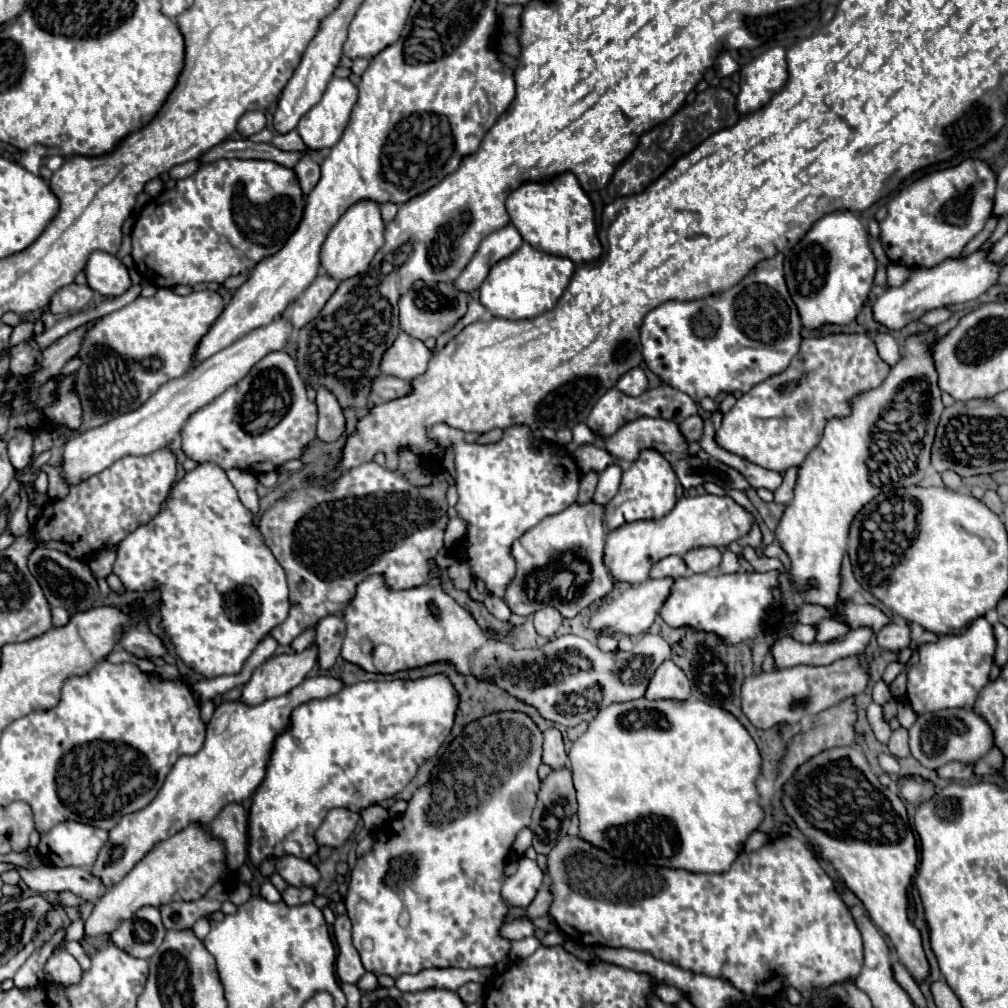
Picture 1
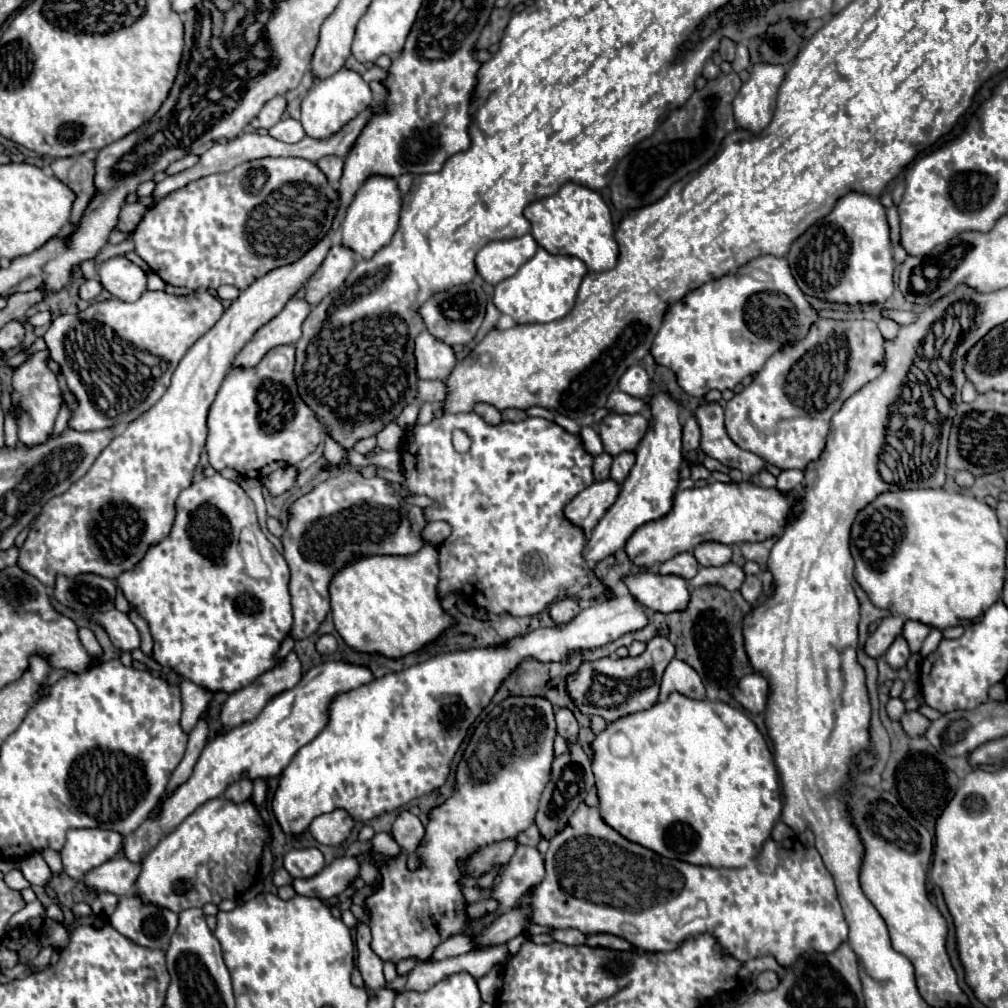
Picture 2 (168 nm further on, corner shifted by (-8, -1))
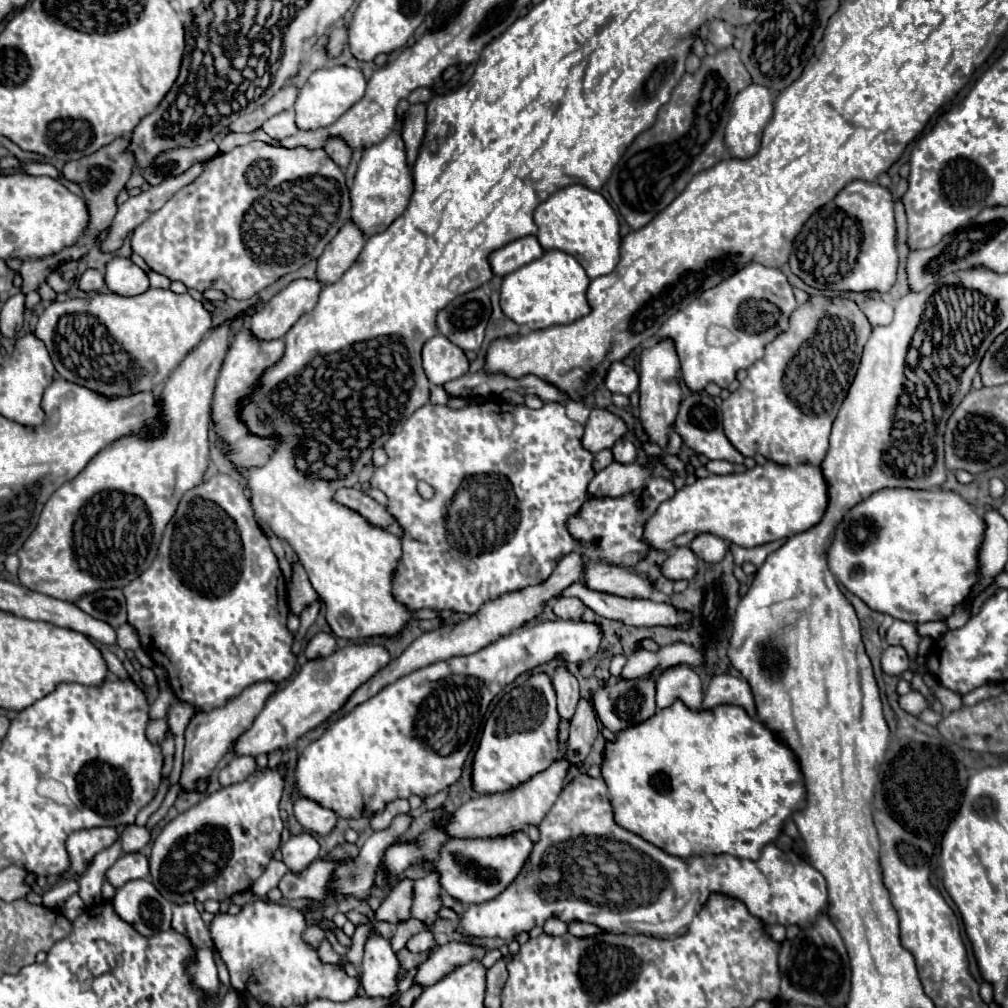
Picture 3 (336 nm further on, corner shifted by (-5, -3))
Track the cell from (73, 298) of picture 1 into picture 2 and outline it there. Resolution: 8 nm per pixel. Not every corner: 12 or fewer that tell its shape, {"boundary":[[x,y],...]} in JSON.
{"boundary":[[90,278],[80,286],[80,298],[94,300],[102,284]]}

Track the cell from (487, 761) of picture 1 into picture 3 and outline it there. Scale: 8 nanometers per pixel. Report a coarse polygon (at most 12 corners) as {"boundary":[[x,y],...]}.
{"boundary":[[533,674],[485,722],[473,790],[507,792],[559,752],[555,690]]}

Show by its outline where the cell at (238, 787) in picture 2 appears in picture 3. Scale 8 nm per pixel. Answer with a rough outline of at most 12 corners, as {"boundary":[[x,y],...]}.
{"boundary":[[235,756],[219,774],[233,786],[255,772],[255,758]]}

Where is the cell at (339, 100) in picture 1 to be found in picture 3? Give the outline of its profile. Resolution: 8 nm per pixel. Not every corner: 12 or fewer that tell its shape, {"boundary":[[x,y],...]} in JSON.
{"boundary":[[315,70],[301,88],[297,128],[333,124],[361,96],[361,70]]}

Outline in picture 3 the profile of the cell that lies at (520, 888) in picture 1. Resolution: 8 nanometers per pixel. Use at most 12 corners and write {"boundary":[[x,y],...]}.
{"boundary":[[525,832],[453,838],[427,870],[471,906],[497,898],[529,860]]}

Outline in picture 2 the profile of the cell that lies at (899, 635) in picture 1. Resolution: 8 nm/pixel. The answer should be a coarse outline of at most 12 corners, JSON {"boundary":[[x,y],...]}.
{"boundary":[[900,636],[886,650],[884,660],[900,670],[910,658],[908,642]]}

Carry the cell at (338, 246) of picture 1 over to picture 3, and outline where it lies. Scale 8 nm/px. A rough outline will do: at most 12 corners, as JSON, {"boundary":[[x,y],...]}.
{"boundary":[[393,132],[363,152],[351,188],[365,238],[405,210],[413,178]]}

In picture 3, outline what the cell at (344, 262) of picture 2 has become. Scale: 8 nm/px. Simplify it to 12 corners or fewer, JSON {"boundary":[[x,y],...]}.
{"boundary":[[347,222],[317,260],[315,280],[335,284],[357,260],[365,236]]}

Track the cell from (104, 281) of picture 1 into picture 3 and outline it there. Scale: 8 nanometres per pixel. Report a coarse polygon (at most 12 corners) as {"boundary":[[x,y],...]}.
{"boundary":[[113,258],[105,284],[113,294],[149,290],[147,274],[129,258]]}

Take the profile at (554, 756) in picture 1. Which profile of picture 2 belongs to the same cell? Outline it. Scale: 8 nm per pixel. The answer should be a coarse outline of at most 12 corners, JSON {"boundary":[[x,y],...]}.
{"boundary":[[570,708],[556,710],[558,734],[576,738],[578,722]]}

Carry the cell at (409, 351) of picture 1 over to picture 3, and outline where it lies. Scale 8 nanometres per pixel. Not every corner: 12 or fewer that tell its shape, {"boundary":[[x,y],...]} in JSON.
{"boundary":[[435,334],[423,344],[423,370],[445,384],[469,370],[463,350]]}

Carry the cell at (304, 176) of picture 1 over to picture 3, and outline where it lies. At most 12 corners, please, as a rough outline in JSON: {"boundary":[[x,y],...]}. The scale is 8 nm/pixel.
{"boundary":[[331,138],[325,152],[341,170],[349,166],[351,148]]}

